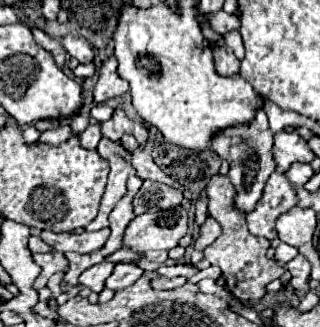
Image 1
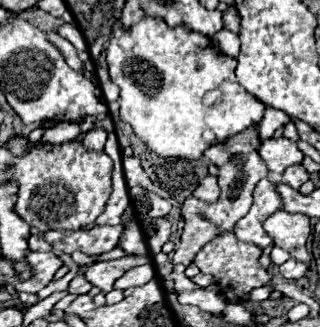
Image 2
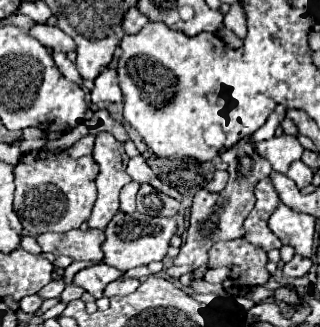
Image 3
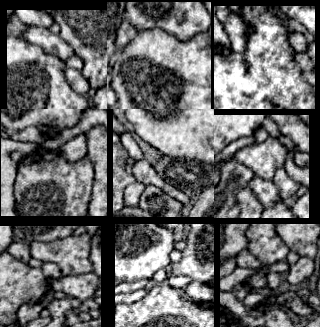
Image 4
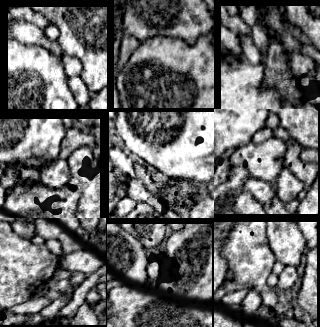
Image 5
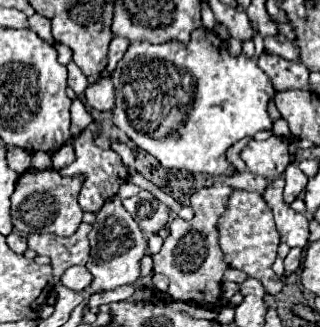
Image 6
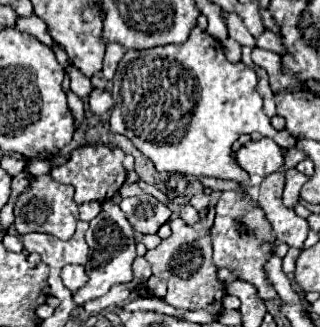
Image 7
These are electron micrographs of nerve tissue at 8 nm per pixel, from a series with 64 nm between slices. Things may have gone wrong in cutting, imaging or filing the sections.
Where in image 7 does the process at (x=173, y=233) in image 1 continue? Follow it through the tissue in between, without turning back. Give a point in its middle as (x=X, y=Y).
(x=111, y=239)

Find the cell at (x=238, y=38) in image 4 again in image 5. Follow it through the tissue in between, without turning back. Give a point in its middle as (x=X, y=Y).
(x=252, y=53)

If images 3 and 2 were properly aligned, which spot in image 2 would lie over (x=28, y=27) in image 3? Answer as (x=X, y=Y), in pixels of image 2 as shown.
(x=38, y=23)

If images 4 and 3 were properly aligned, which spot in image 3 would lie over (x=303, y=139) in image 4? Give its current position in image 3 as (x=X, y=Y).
(x=314, y=133)

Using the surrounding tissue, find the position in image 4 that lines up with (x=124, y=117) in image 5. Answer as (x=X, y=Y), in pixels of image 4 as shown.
(x=122, y=107)

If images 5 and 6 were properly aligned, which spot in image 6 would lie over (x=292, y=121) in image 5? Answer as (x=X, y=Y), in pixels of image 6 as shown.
(x=297, y=118)

